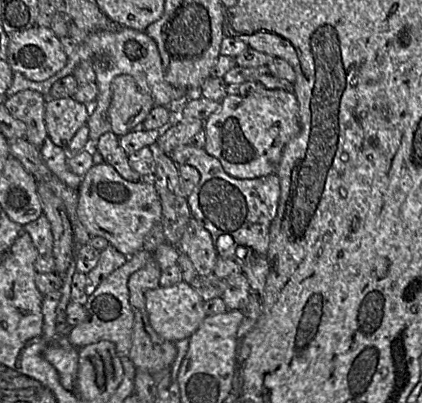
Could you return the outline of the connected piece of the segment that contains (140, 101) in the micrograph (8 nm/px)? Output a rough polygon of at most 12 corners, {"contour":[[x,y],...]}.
{"contour":[[128,74],[110,86],[110,132],[121,137],[156,106]]}

